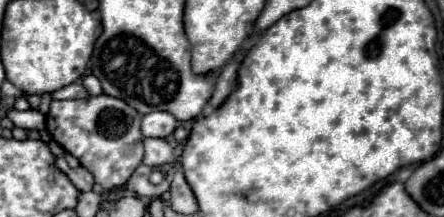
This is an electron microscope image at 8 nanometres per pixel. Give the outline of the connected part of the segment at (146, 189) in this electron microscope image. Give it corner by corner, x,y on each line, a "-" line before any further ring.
139,165
135,169
135,173
127,179
125,187
129,191
133,191
135,195
139,195
139,197
159,197
163,191
169,189
169,181
163,179
161,185
149,183
149,167
147,165

